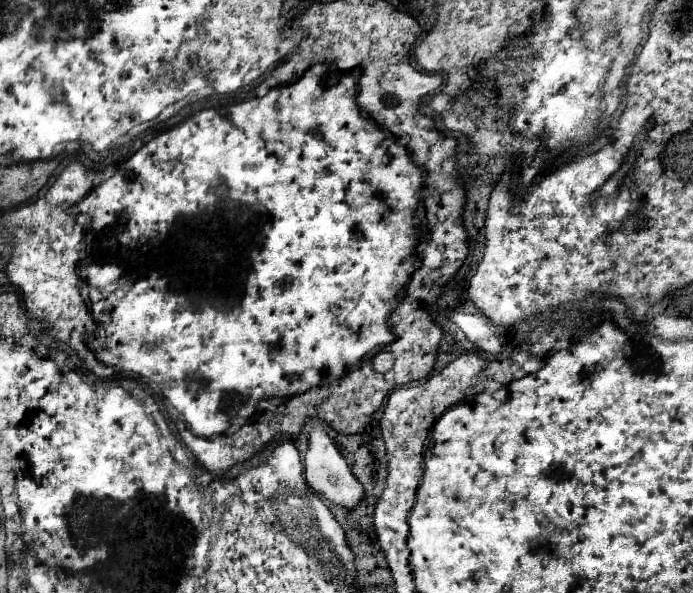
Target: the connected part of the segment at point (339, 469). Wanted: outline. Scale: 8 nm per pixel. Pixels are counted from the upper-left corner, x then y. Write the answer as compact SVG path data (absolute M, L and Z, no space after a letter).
M312 422L312 428L308 432L308 450L304 456L304 466L306 466L306 482L320 494L324 494L330 502L340 504L344 508L354 508L360 500L362 500L362 486L356 482L356 478L352 476L348 464L344 462L342 454L338 452L338 448L334 446L334 442L330 440L330 436L324 432L324 428L320 426L320 422Z

